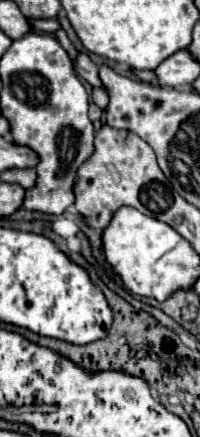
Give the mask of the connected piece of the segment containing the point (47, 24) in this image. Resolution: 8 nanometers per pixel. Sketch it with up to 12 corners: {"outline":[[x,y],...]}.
{"outline":[[57,19],[29,21],[37,31],[55,33],[61,29]]}

